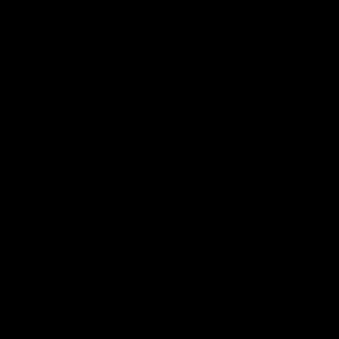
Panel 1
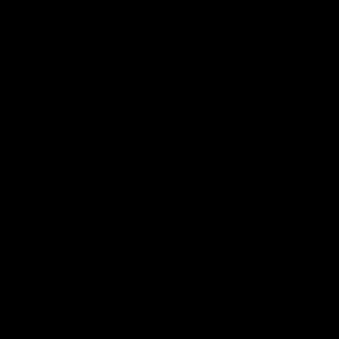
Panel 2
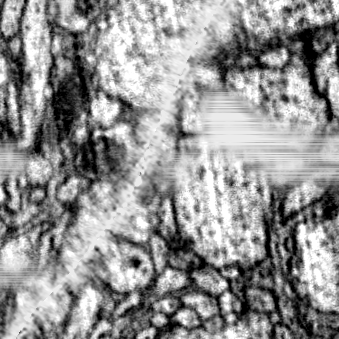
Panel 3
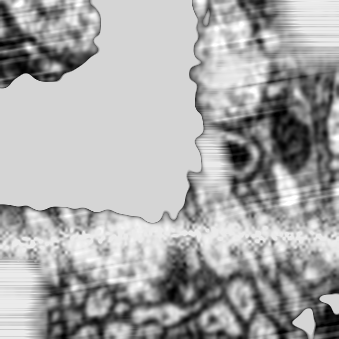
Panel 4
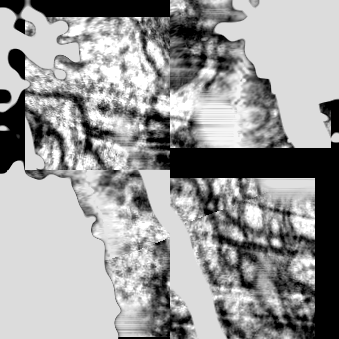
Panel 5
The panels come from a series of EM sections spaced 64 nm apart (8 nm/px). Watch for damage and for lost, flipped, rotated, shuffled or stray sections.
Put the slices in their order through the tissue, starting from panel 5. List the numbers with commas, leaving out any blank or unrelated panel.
5, 4, 3

